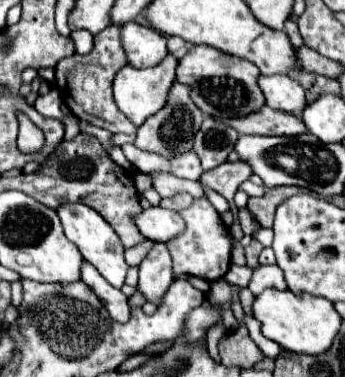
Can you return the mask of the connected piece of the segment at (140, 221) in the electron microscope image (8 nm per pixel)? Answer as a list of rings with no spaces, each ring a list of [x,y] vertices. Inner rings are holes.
[[[161,206],[145,208],[139,214],[133,214],[131,220],[139,232],[153,242],[167,242],[169,238],[175,238],[175,234],[183,232],[183,220],[179,214]]]

